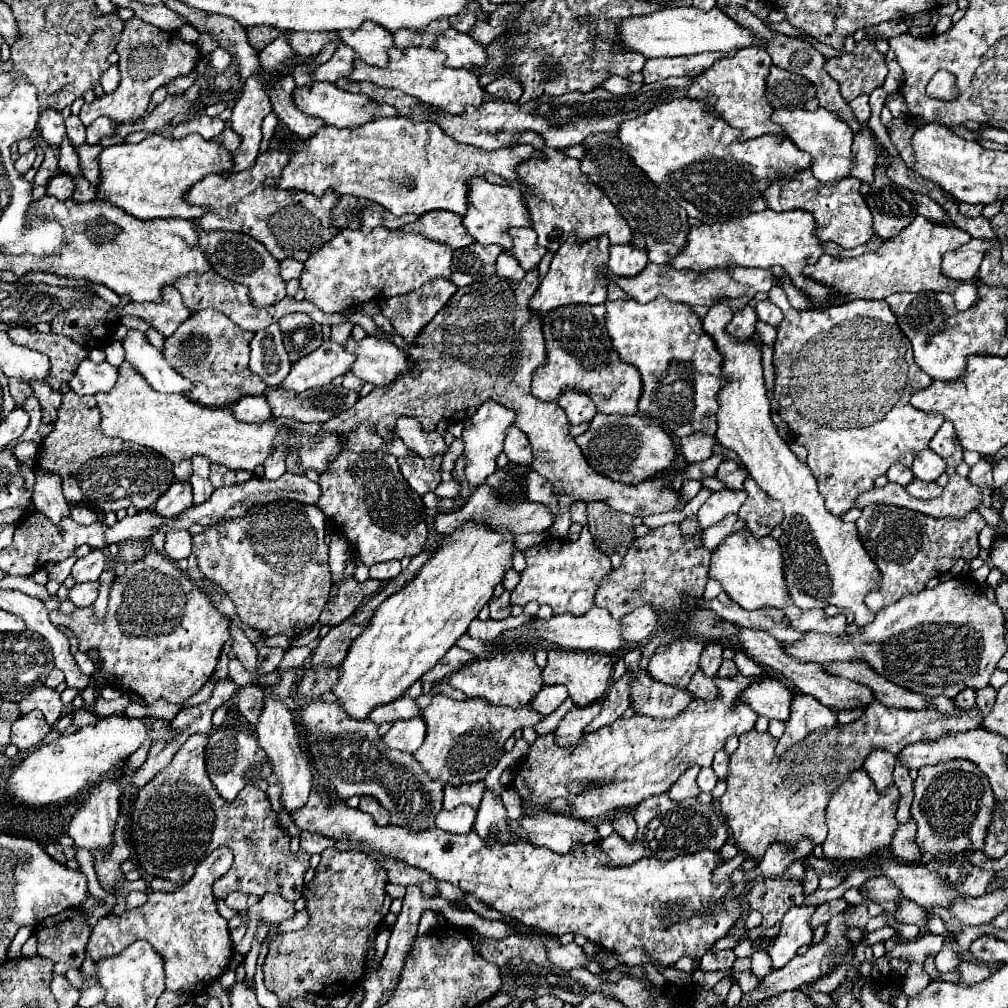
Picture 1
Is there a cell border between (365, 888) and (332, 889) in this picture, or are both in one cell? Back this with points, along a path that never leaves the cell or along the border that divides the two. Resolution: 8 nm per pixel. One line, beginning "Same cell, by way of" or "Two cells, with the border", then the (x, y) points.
Same cell, by way of (349, 892)

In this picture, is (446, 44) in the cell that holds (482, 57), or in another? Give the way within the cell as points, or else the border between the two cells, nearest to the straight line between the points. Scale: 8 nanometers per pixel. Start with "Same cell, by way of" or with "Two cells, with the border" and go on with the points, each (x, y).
Same cell, by way of (467, 44)

